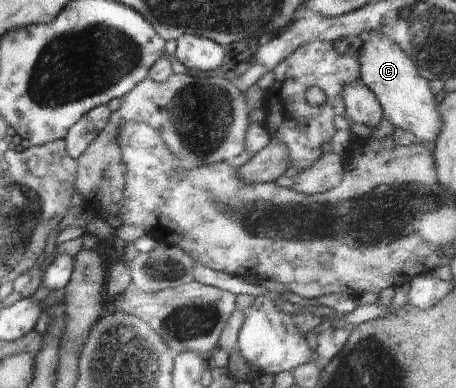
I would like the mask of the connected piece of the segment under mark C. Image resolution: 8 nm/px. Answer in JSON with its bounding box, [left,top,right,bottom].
[357,33,440,143]

